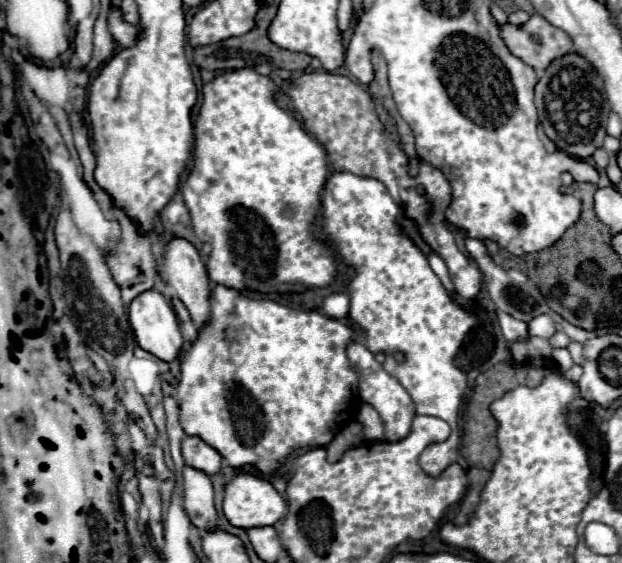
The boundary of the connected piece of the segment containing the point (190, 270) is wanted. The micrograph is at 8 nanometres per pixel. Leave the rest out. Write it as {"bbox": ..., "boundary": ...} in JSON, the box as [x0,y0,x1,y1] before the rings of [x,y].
{"bbox":[164,237,210,329],"boundary":[[[174,237],[166,243],[164,247],[164,279],[168,285],[172,285],[178,293],[178,297],[182,299],[182,303],[188,307],[194,325],[200,329],[208,319],[210,319],[210,279],[206,273],[206,267],[196,251],[196,247],[180,237]]]}

